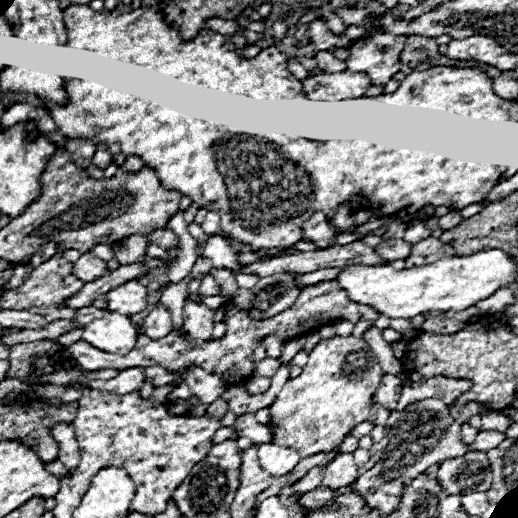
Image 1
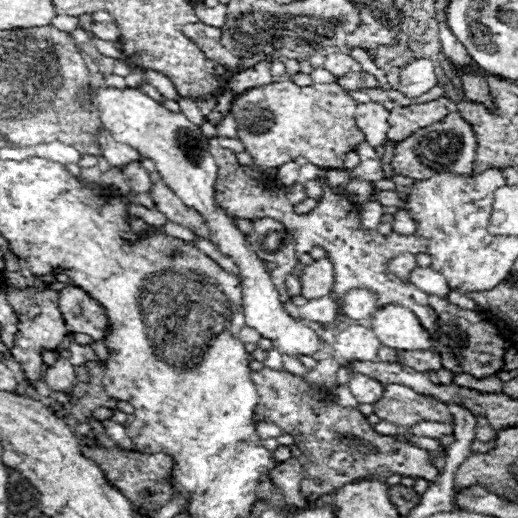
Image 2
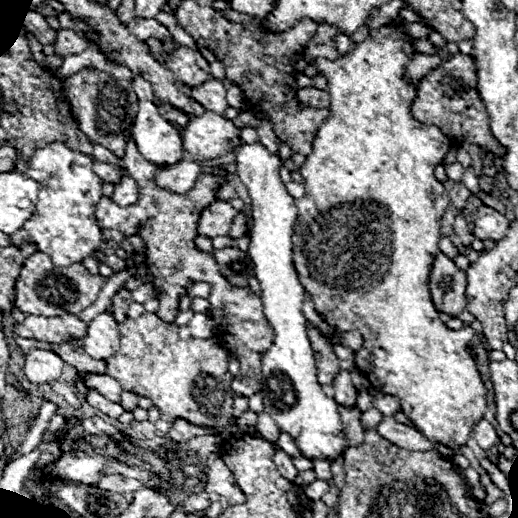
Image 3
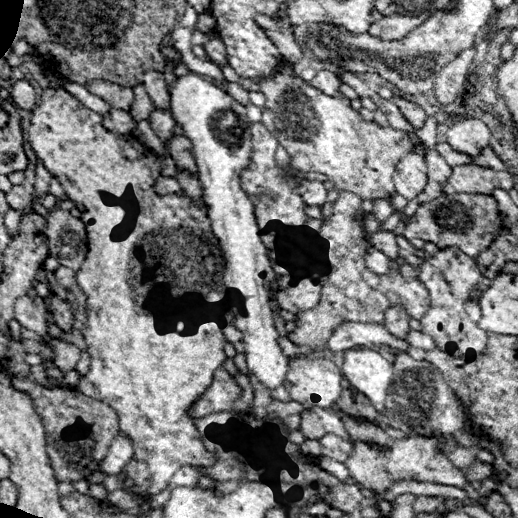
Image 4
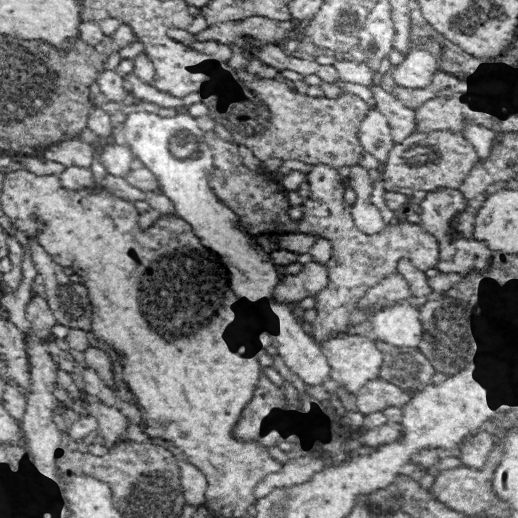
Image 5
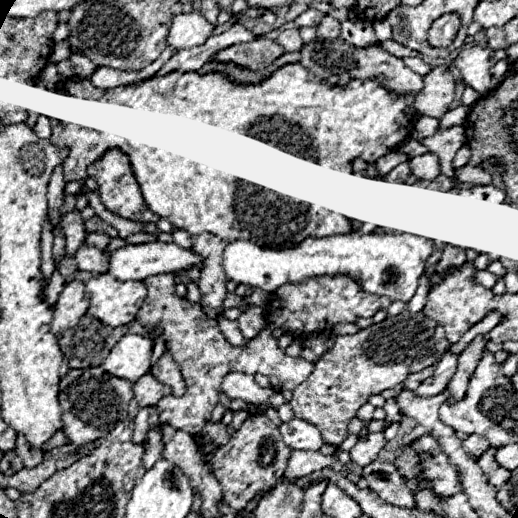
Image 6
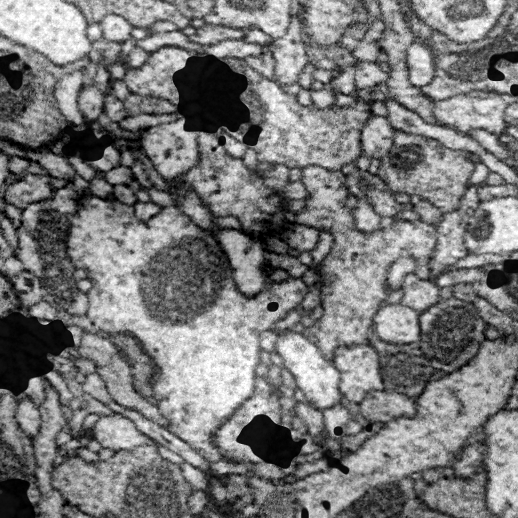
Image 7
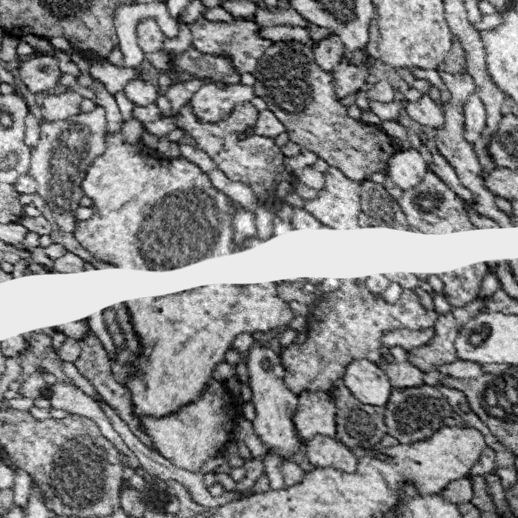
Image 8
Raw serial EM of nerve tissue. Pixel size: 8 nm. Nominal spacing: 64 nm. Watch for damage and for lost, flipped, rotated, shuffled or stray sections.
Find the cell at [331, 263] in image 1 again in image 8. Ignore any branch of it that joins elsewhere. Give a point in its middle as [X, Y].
[152, 114]

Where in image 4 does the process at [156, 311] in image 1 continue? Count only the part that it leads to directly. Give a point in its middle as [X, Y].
[349, 336]

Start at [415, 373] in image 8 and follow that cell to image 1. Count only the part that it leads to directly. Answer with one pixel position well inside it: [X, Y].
[158, 375]

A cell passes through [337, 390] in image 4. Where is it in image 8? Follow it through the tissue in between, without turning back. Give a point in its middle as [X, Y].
[316, 414]

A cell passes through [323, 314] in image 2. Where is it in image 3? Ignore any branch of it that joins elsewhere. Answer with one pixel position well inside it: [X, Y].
[224, 192]

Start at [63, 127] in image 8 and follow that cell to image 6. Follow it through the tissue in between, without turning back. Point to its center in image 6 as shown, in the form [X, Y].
[336, 58]

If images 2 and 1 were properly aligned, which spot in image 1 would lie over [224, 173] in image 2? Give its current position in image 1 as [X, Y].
[343, 305]

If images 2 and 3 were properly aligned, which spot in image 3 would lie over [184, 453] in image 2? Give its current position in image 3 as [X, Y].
[404, 110]

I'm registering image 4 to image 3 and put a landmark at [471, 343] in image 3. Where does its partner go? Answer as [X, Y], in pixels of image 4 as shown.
[42, 188]

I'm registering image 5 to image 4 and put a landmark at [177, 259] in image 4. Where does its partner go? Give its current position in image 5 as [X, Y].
[182, 286]

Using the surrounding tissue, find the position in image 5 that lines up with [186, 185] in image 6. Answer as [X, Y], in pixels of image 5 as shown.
[215, 366]

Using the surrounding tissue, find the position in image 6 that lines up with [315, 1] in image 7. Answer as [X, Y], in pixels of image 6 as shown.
[449, 455]

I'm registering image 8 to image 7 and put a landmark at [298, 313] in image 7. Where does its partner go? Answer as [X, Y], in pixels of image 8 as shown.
[279, 331]

